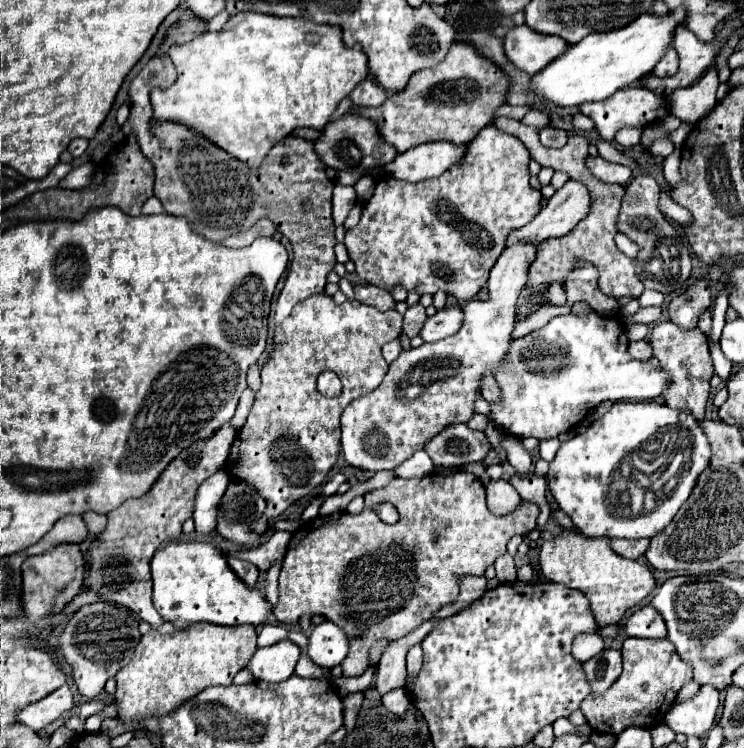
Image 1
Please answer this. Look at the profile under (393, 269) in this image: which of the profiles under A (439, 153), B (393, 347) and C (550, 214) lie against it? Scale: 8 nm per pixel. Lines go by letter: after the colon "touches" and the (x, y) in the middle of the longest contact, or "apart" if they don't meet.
A: touches (422, 179)
B: apart
C: touches (525, 224)

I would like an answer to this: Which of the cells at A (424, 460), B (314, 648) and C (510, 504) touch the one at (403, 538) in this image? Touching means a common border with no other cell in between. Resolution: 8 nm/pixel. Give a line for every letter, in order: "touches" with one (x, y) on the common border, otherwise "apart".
A: touches (414, 478)
B: touches (345, 633)
C: touches (492, 511)

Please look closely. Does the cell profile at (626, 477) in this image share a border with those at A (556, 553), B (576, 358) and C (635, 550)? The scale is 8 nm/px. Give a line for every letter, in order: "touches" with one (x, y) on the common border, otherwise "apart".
A: touches (593, 537)
B: touches (637, 401)
C: touches (627, 538)

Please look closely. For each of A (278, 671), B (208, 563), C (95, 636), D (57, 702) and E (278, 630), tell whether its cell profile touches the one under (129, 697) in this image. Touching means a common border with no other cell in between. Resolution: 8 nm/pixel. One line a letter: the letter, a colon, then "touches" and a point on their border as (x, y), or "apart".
A: touches (251, 656)
B: touches (209, 623)
C: touches (131, 658)
D: apart
E: touches (256, 638)

